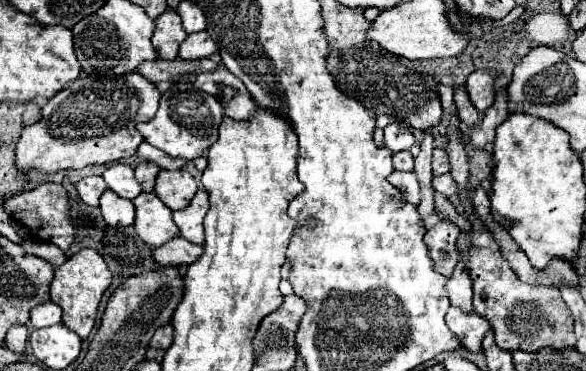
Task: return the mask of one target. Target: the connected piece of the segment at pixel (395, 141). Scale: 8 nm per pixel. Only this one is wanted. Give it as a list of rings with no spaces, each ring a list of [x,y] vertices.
[[[392,122],[384,128],[384,144],[388,150],[392,152],[400,152],[400,150],[408,150],[414,144],[414,136],[410,132],[402,132],[402,128]]]

